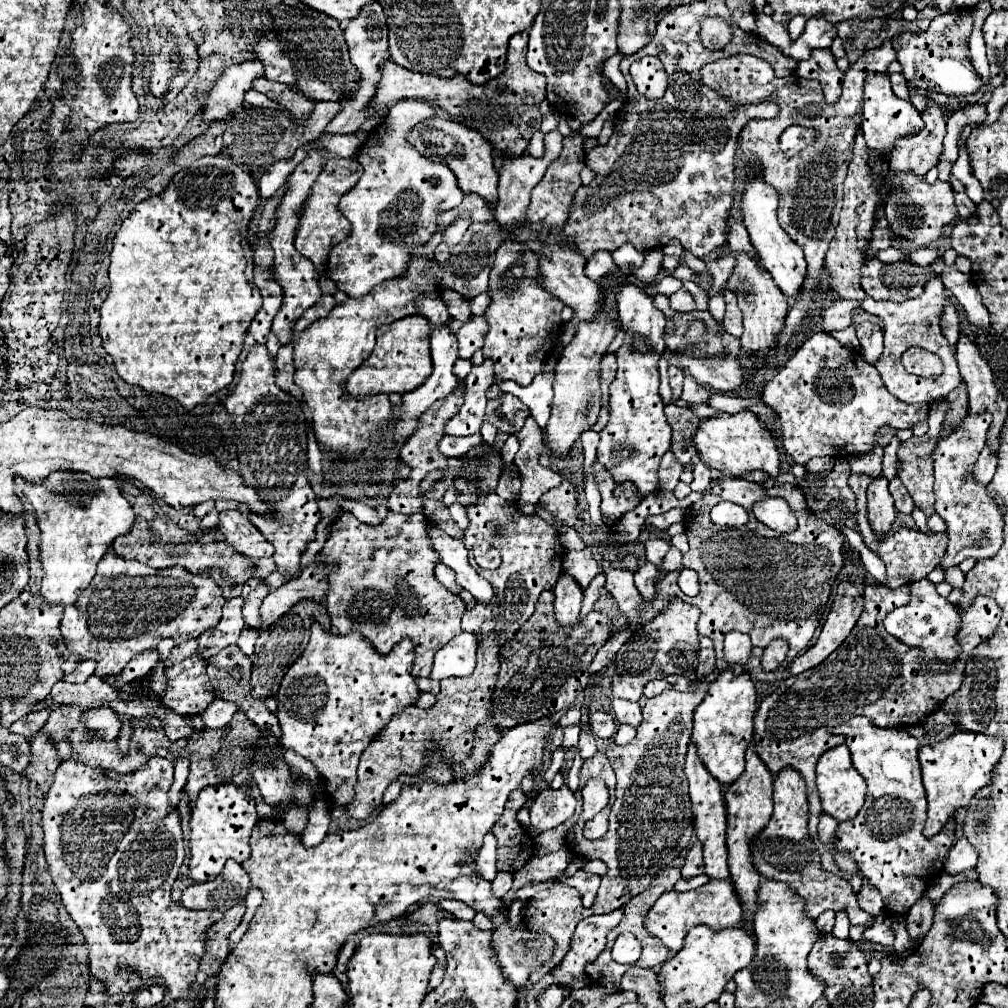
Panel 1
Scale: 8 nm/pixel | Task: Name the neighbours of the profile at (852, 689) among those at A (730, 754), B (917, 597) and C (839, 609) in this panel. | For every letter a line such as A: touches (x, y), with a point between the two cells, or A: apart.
A: touches (753, 721)
B: touches (920, 646)
C: touches (842, 642)

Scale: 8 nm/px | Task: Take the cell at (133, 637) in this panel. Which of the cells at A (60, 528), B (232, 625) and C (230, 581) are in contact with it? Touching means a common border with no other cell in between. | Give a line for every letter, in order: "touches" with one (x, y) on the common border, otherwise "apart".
A: touches (90, 580)
B: touches (216, 624)
C: touches (202, 574)

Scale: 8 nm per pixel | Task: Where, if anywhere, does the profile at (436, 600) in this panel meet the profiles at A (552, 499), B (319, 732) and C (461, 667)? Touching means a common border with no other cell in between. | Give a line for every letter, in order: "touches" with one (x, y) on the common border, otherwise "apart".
A: apart
B: touches (380, 650)
C: touches (439, 649)

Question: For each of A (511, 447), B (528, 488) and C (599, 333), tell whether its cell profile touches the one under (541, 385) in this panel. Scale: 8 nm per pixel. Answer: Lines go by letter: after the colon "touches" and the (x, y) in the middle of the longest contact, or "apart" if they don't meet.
A: apart
B: touches (536, 422)
C: touches (551, 399)

